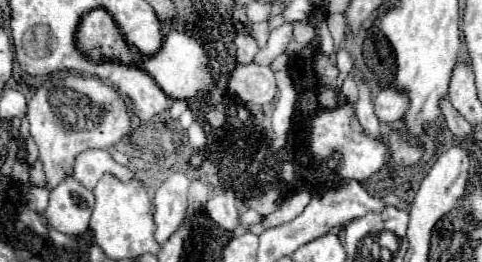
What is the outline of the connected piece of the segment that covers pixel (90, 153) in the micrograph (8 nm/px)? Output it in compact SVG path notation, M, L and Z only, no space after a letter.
M88 149L84 153L80 153L74 161L74 169L72 175L86 187L86 189L94 189L94 185L98 183L98 179L104 173L114 173L118 179L128 181L134 177L134 171L116 163L108 151L104 149Z

